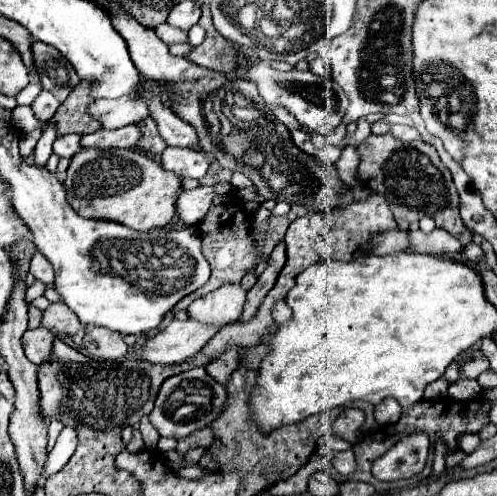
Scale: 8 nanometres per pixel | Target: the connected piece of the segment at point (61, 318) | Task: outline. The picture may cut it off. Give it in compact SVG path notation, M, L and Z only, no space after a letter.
M56 302L42 312L42 326L60 334L74 334L80 328L80 320L66 308L66 304Z

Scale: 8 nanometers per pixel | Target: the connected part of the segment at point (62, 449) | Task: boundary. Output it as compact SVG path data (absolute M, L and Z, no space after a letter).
M64 428L54 444L54 448L48 452L48 458L46 458L46 466L42 468L42 478L46 480L48 476L60 472L66 462L70 460L70 456L74 454L76 450L76 444L78 444L78 436L70 430L70 428Z

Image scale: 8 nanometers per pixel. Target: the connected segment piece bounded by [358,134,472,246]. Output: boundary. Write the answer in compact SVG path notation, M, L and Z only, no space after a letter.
M370 134L360 144L362 162L358 166L364 186L386 196L392 206L392 214L398 222L398 228L408 230L414 220L430 216L436 222L436 228L442 228L456 236L464 246L472 242L472 232L464 226L458 210L458 192L454 188L448 168L440 162L436 148L428 142L402 142L392 134L374 136Z

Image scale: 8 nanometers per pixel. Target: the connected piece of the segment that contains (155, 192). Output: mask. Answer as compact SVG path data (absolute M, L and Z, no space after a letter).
M122 148L80 150L74 154L62 184L68 202L78 216L118 222L138 232L150 232L170 224L176 214L174 204L180 192L180 178L174 176L174 172L164 170L158 162L146 158L140 152Z

